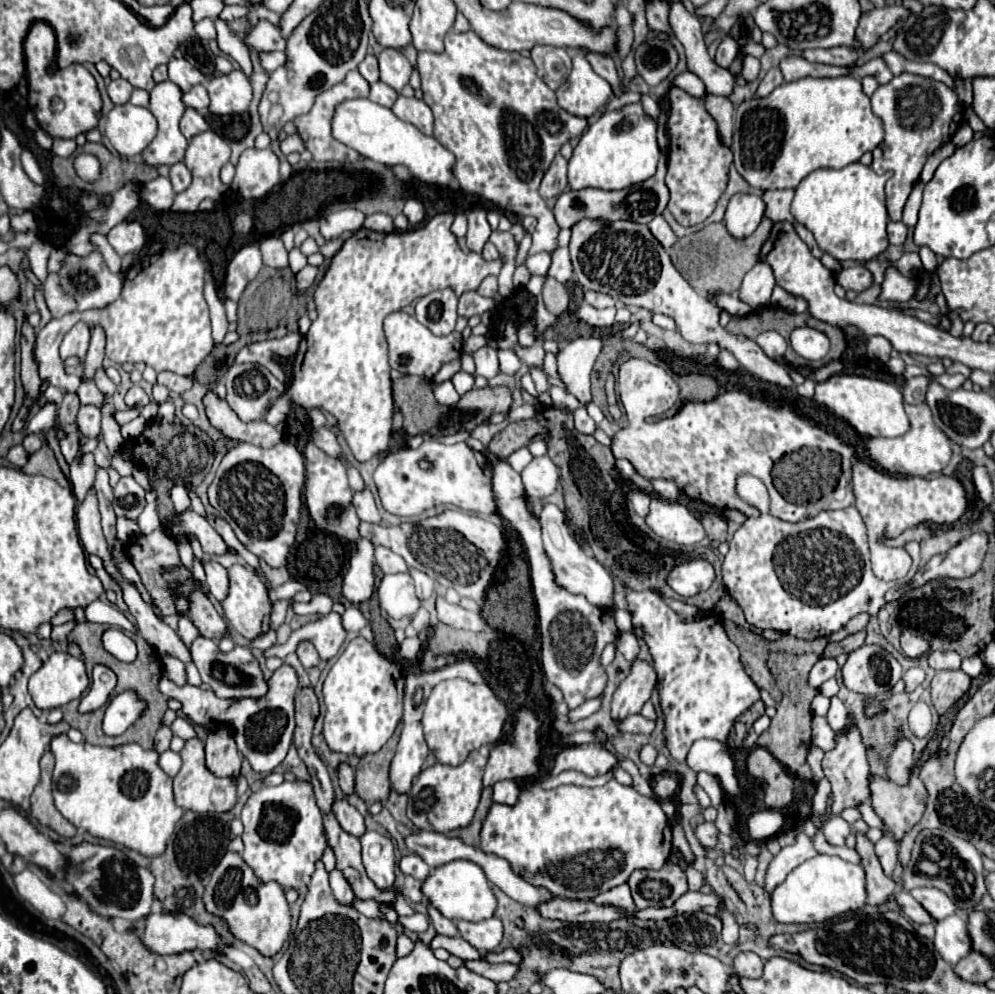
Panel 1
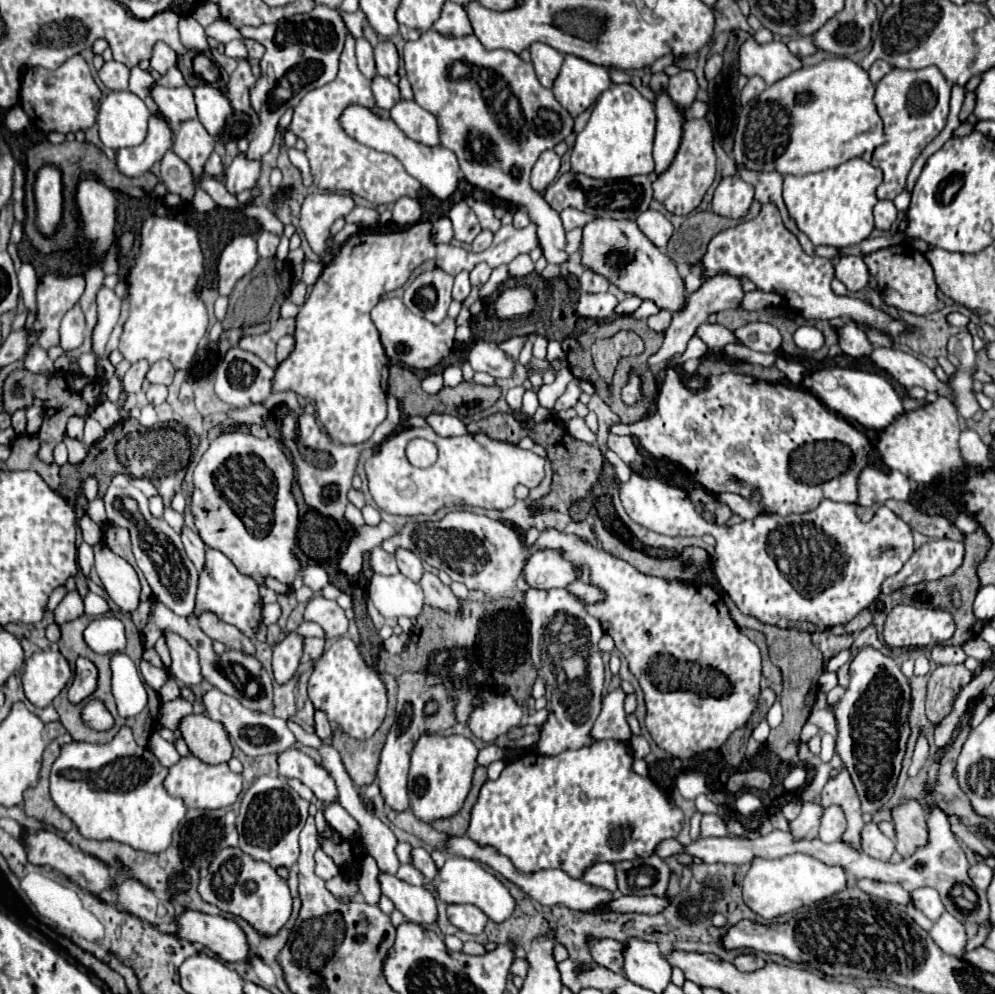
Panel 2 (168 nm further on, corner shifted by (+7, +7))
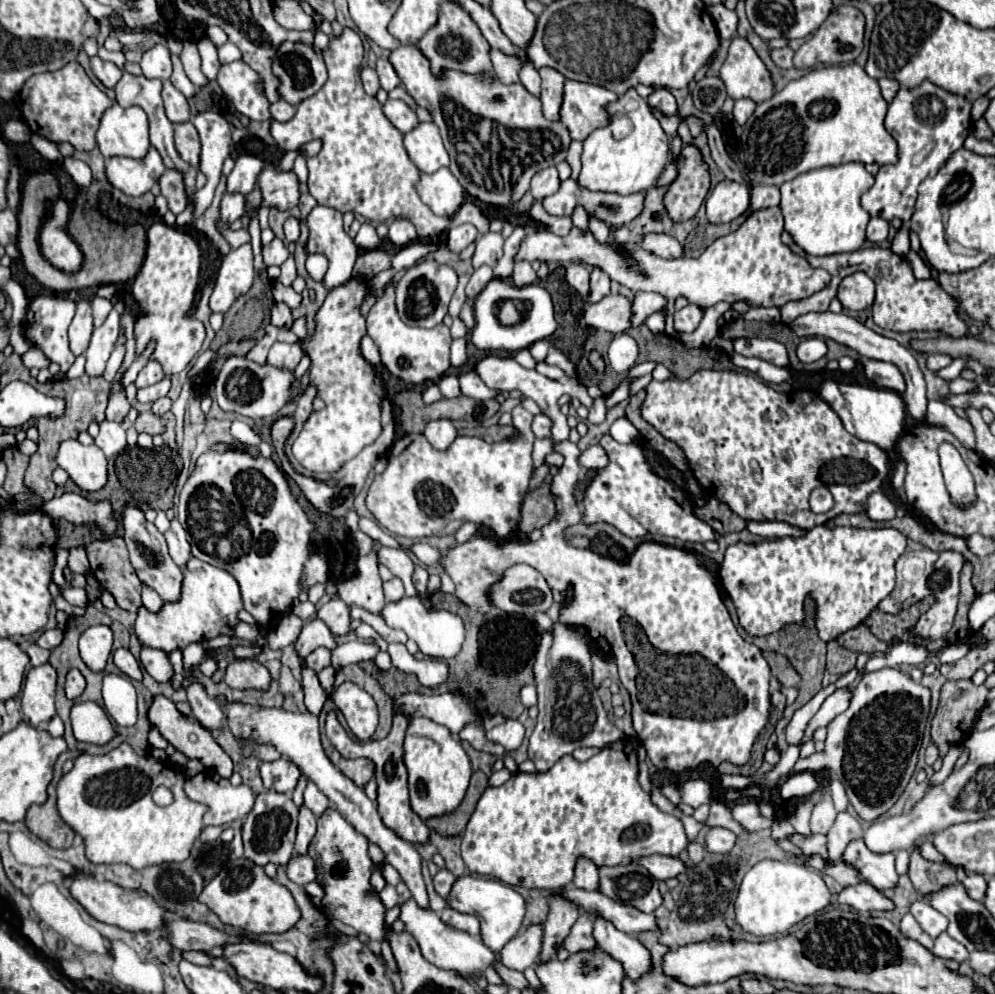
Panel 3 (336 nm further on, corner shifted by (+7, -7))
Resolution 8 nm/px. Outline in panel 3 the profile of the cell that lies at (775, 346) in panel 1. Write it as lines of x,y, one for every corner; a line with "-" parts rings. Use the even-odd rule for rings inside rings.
738,338
734,340
734,352
742,356
756,356
774,366
788,366
788,352
782,342
776,340
762,340
762,338

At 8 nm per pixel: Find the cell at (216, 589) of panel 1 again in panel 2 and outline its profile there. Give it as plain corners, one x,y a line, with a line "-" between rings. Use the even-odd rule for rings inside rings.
190,528
182,530
182,542
186,548
188,558
194,562
194,566
202,572
204,564
206,564
206,544
200,540
198,534
194,534

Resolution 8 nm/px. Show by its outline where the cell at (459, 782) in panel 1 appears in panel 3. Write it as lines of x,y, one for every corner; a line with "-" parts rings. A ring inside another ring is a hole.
412,718
404,738
404,764
408,770
410,804
422,820
456,810
460,798
466,794
472,768
462,744
452,738
446,726
436,724
430,718

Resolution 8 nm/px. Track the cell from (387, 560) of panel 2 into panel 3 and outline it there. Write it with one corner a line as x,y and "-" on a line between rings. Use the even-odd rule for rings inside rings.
392,578
388,582
384,582
384,594
386,594
386,602
398,602
404,598
404,586
400,582
400,578

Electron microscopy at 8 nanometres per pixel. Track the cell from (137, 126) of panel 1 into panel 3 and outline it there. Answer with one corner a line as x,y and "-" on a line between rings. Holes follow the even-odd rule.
120,104
110,106
96,132
96,142
104,158
128,156
144,158
150,150
148,138
148,118
138,106
122,108

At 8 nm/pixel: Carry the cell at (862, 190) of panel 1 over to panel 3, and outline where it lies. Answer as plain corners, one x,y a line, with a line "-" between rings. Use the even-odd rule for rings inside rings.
860,162
816,168
784,182
780,186
780,210
786,220
784,230
806,254
812,256
858,250
866,240
866,224
870,220
870,214
860,206
860,196
872,188
872,182
874,176
868,174

